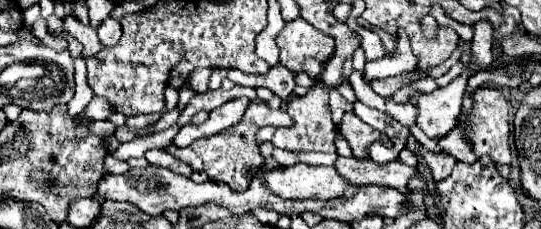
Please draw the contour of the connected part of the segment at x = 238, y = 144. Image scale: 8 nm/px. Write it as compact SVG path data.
M253 98L245 110L245 116L243 120L237 124L237 126L231 126L227 130L221 130L213 136L207 136L207 138L199 138L195 140L191 146L187 148L177 148L177 146L169 146L167 152L173 154L175 158L183 160L183 162L189 162L193 170L199 170L199 172L205 172L211 180L215 182L225 182L225 184L231 184L231 186L237 186L237 188L231 188L231 190L245 190L245 186L251 182L255 170L259 170L263 166L263 156L259 154L259 146L255 142L255 134L259 128L263 126L269 126L273 122L281 122L281 124L291 124L291 118L287 116L287 112L283 110L271 110L267 106L265 100L261 98Z

